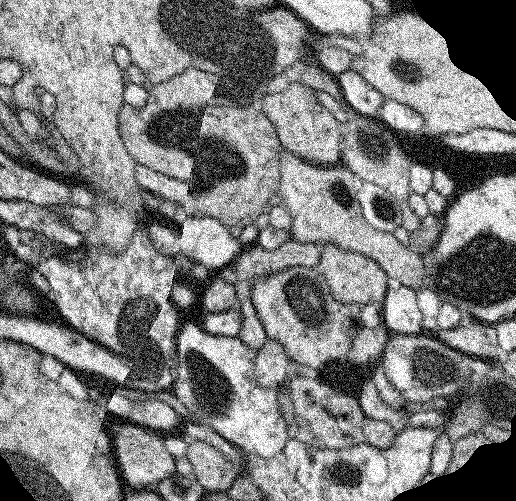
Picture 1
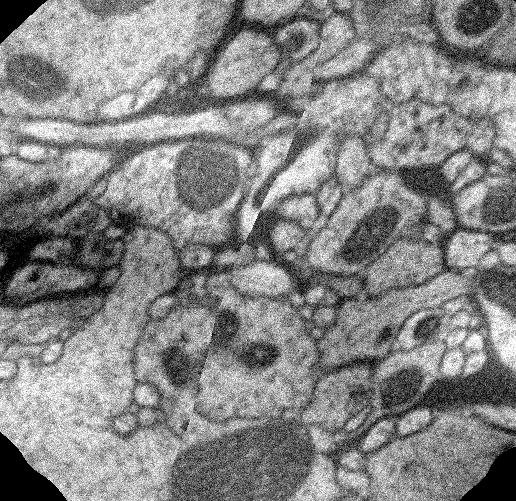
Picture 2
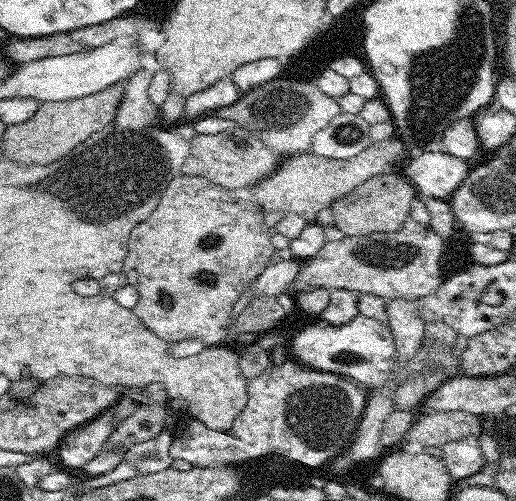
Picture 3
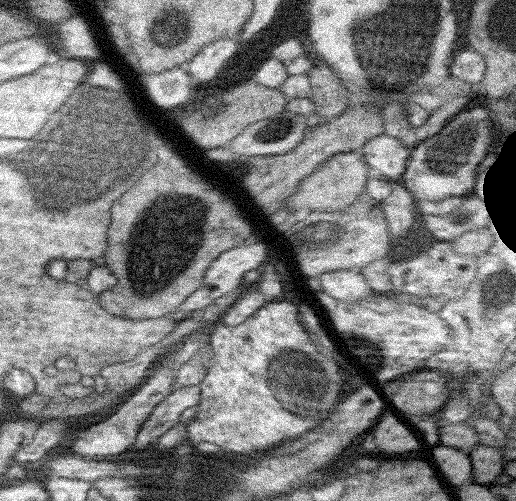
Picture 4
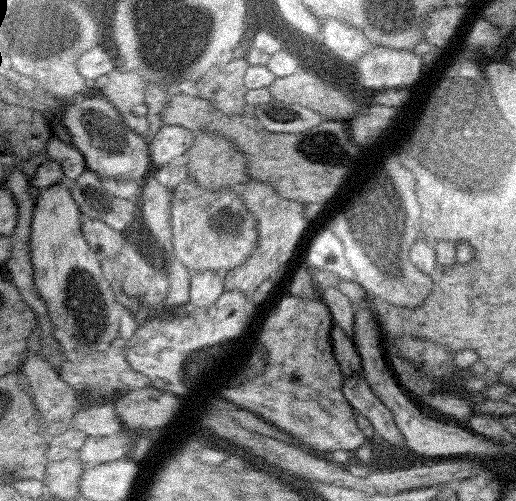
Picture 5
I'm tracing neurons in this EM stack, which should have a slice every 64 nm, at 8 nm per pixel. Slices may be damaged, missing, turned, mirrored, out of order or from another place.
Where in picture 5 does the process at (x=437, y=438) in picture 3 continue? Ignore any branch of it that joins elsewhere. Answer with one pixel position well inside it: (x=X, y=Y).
(x=149, y=408)

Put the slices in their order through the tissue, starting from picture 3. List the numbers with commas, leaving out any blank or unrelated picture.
3, 2, 1, 4, 5

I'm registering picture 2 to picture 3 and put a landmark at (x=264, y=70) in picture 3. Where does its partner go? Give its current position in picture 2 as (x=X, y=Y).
(x=415, y=417)

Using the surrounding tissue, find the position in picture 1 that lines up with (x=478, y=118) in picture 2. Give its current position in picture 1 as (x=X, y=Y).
(x=379, y=453)

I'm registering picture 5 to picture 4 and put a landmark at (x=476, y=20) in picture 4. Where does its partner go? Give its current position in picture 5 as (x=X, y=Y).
(x=88, y=20)

